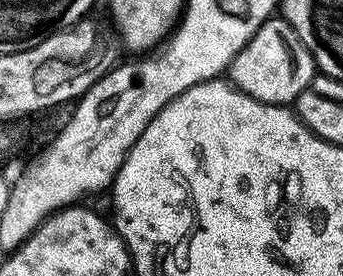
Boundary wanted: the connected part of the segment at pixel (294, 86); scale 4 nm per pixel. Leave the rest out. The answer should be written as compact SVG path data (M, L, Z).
M273 19L267 21L250 39L250 43L234 59L231 72L252 73L252 86L250 92L254 99L265 101L268 105L282 105L292 107L299 102L300 96L306 90L313 88L312 80L318 77L318 70L315 59L310 55L310 51L295 44L288 45L284 37L291 38L293 31L283 19Z

